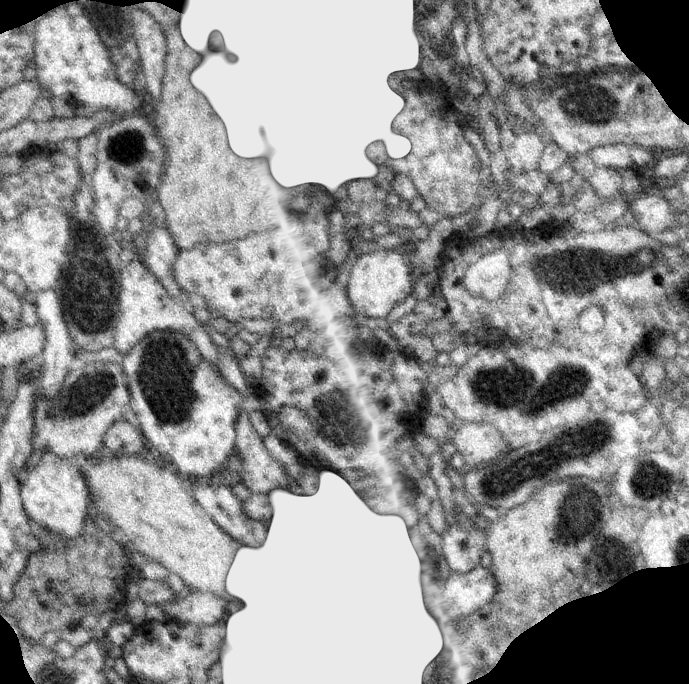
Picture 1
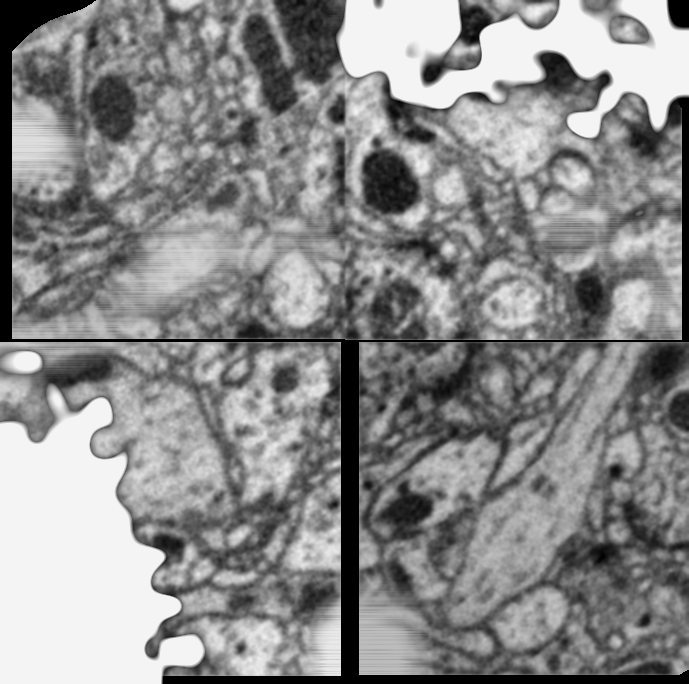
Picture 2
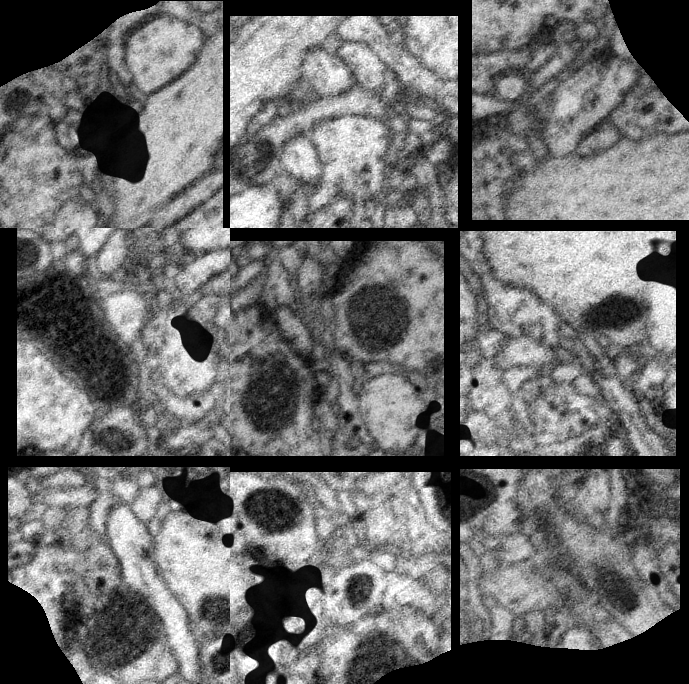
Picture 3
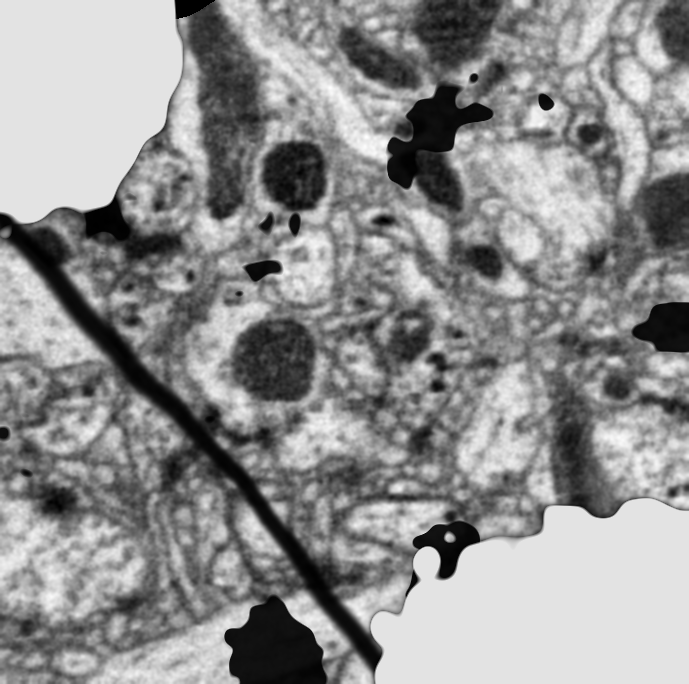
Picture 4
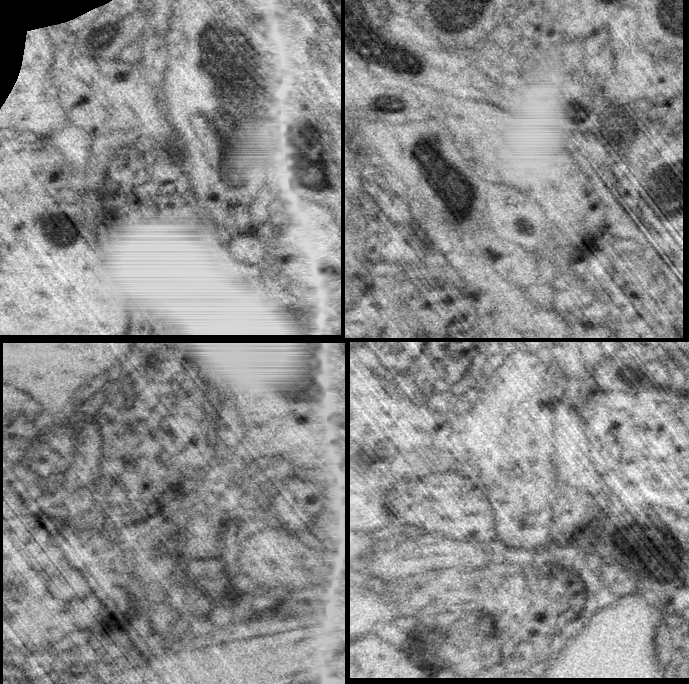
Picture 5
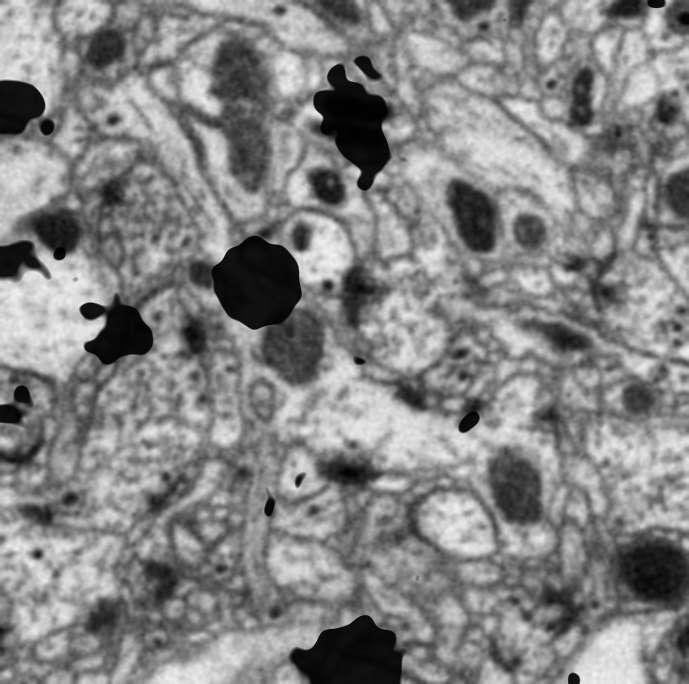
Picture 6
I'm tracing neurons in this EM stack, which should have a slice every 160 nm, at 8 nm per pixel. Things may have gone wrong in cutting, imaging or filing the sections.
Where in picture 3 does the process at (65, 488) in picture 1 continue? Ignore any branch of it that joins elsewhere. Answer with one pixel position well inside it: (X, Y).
(161, 48)

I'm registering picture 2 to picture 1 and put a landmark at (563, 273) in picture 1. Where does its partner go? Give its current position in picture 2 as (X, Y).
(285, 121)

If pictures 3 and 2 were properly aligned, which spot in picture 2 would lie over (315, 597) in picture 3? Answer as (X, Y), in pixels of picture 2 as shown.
(354, 99)

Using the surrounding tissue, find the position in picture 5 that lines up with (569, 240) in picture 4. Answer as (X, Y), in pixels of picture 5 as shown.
(567, 224)

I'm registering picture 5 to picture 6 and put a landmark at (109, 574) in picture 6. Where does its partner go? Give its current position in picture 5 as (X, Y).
(112, 582)

